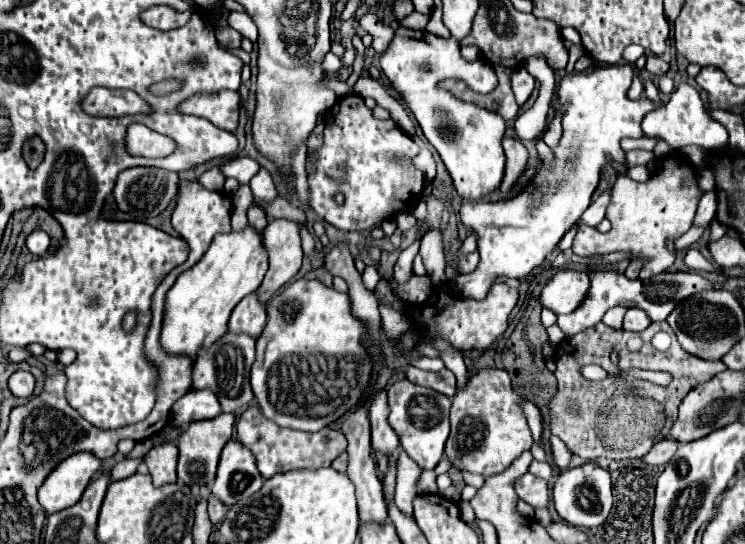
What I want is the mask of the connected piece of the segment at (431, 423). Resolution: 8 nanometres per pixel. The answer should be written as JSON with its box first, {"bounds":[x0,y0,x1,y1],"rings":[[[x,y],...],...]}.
{"bounds":[388,378,450,470],"rings":[[[400,378],[388,388],[388,424],[398,434],[400,444],[404,452],[424,470],[434,470],[434,466],[440,462],[444,452],[444,442],[450,434],[450,398],[418,384],[412,384],[406,378]]]}

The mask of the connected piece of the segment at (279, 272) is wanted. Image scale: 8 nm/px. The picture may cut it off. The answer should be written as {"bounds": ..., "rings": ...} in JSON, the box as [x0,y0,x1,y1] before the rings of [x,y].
{"bounds":[258,220,302,302],"rings":[[[270,220],[264,228],[264,244],[268,246],[270,268],[258,288],[260,302],[268,302],[284,284],[288,284],[302,266],[302,222]]]}

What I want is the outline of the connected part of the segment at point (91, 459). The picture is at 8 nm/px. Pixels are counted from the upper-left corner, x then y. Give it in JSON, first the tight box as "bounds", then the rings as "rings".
{"bounds":[38,452,102,514],"rings":[[[76,452],[62,460],[42,482],[38,500],[44,504],[46,514],[60,512],[76,504],[88,486],[90,478],[102,468],[102,460],[92,452]]]}

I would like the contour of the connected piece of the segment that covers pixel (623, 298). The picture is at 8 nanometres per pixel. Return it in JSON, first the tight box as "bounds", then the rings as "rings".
{"bounds":[558,270,714,338],"rings":[[[602,270],[602,272],[590,272],[590,278],[592,278],[592,286],[590,286],[588,298],[584,300],[584,306],[580,306],[580,310],[574,310],[572,314],[558,316],[558,326],[562,328],[566,338],[572,338],[588,328],[596,326],[602,320],[602,316],[606,314],[606,310],[610,310],[614,306],[642,308],[652,318],[652,322],[666,320],[668,314],[676,308],[676,304],[680,300],[714,288],[708,278],[704,278],[696,272],[662,272],[648,280],[640,280],[640,278],[630,280],[624,274],[616,274],[612,270]]]}

